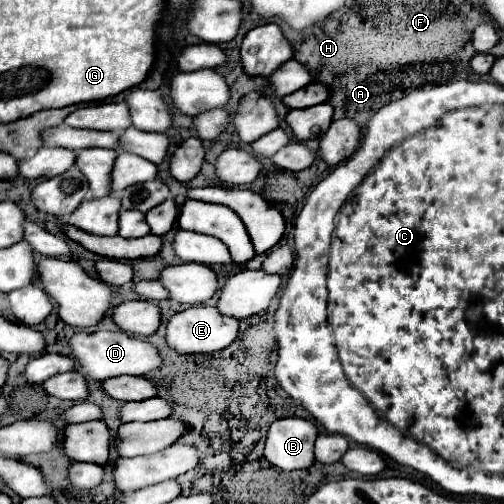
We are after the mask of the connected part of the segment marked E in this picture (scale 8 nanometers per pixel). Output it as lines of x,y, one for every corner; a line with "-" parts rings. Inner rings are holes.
190,307
176,313
166,327
166,341
178,353
214,353
228,347
240,329
240,321
228,315
222,315
216,307

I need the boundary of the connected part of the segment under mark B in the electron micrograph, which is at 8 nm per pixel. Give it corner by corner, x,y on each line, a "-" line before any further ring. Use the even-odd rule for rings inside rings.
286,417
270,425
264,457
282,471
310,469
314,463
314,441
320,435
310,419

